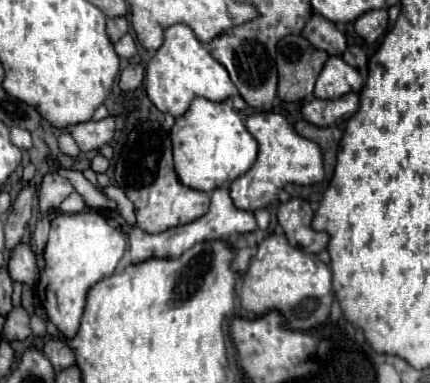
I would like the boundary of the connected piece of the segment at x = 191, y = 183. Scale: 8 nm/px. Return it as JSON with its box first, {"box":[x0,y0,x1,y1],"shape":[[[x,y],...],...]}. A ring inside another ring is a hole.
{"box":[171,97,257,191],"shape":[[[195,97],[189,109],[175,121],[171,129],[173,159],[179,181],[197,191],[213,191],[229,185],[243,175],[257,159],[257,141],[243,125],[237,111],[223,103],[213,103],[205,97]]]}

